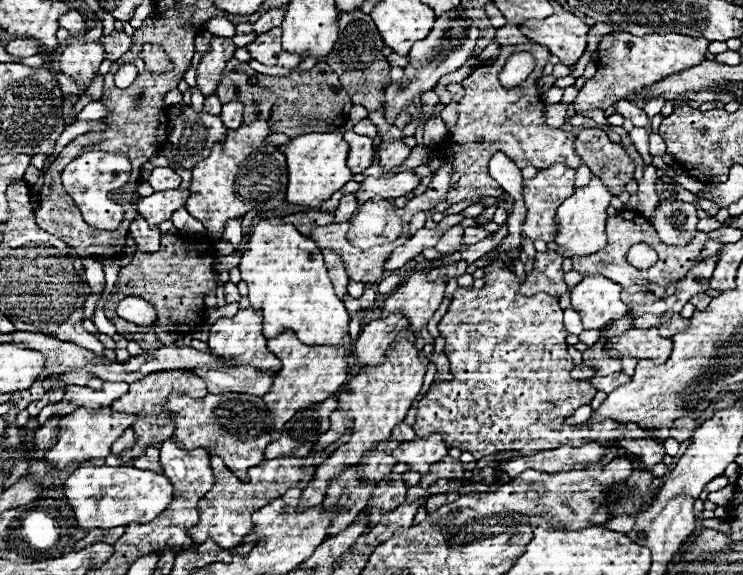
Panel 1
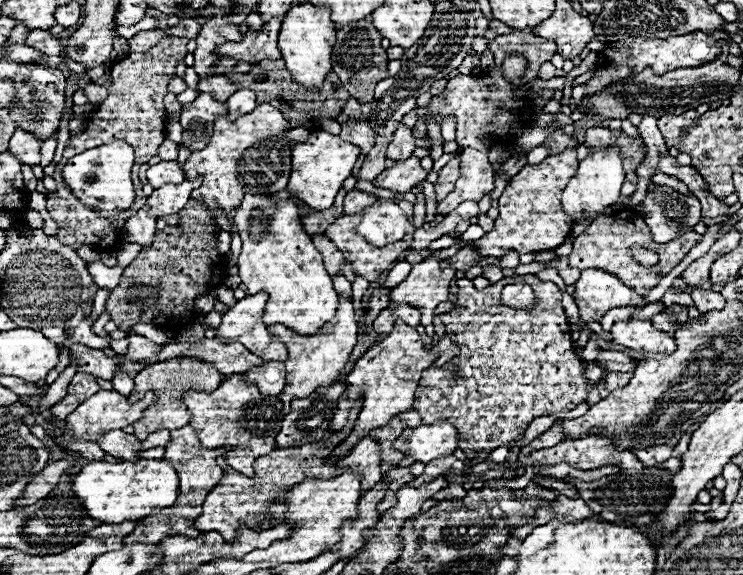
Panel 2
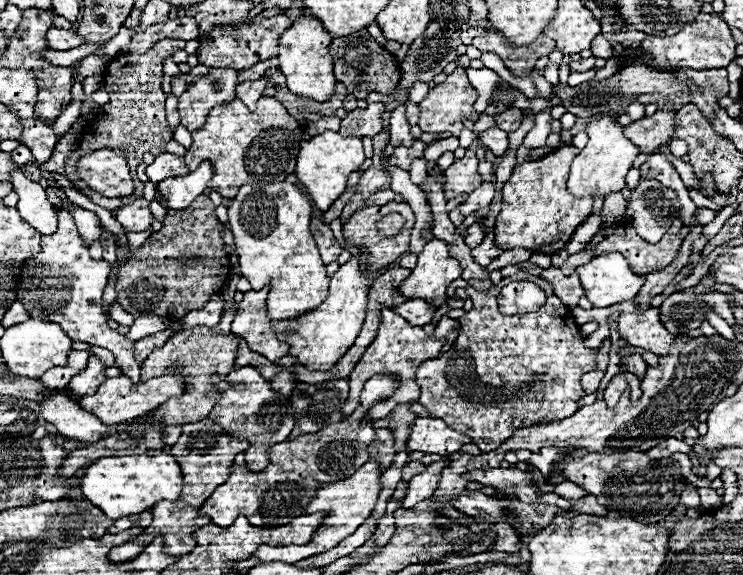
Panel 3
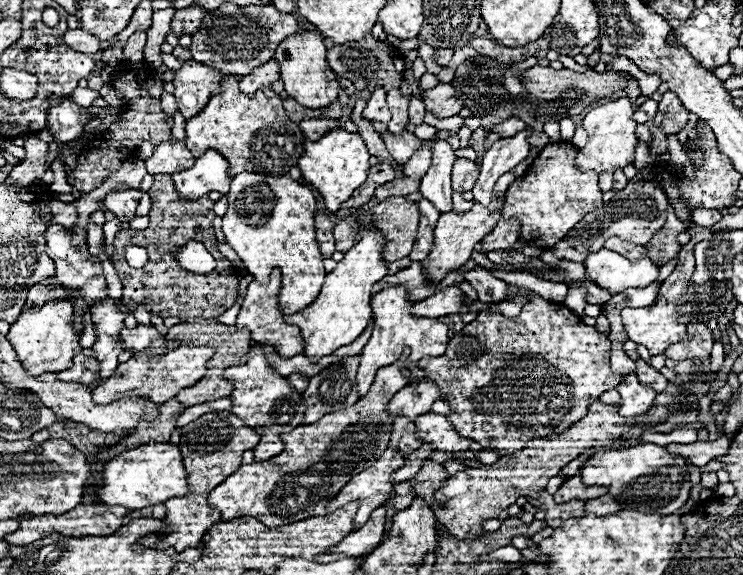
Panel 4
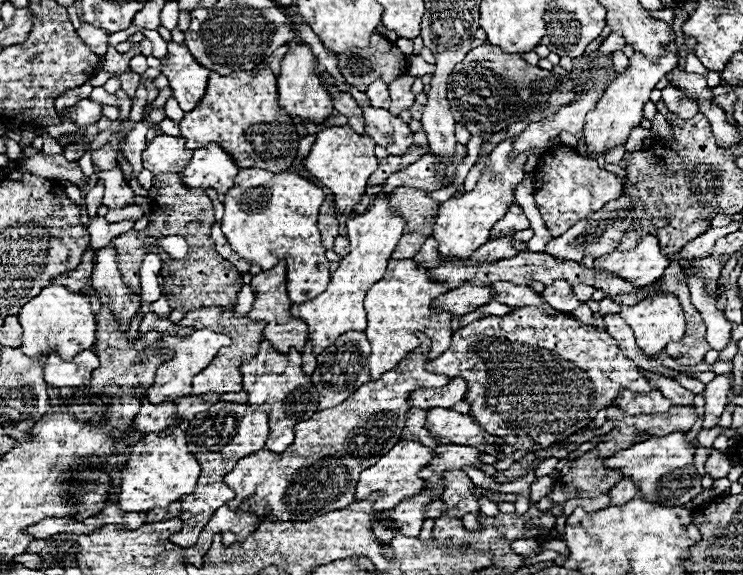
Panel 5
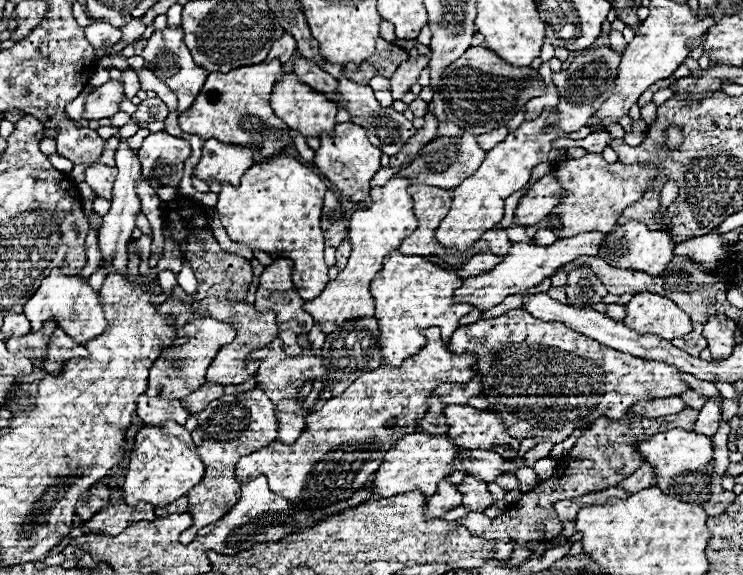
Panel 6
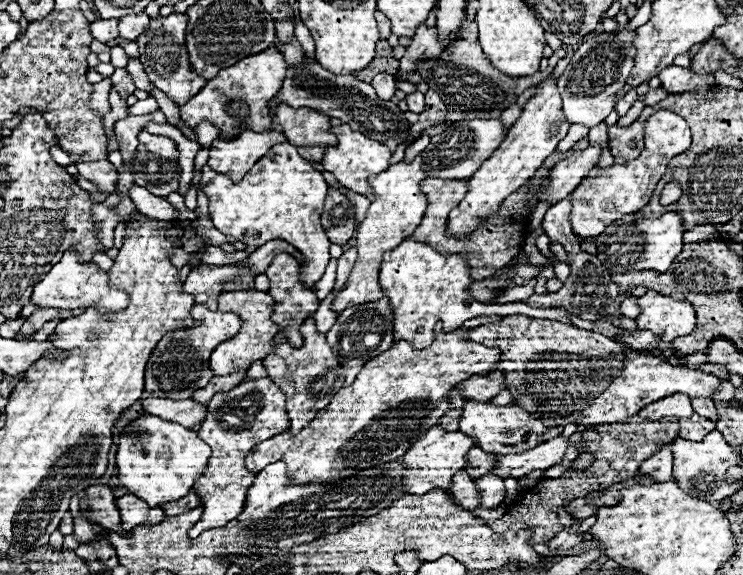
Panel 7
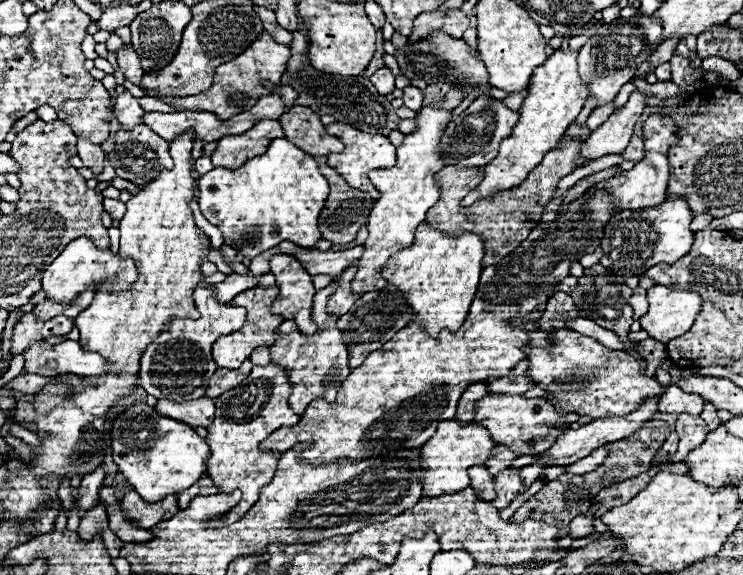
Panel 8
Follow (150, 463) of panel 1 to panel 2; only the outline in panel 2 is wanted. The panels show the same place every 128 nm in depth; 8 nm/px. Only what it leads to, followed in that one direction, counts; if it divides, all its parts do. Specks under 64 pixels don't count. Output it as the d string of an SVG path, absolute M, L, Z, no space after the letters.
M112 430L112 432L104 432L96 444L100 444L100 448L106 452L106 454L112 454L116 458L122 458L122 460L138 460L138 452L140 452L140 442L132 436L132 434L126 434L122 430Z

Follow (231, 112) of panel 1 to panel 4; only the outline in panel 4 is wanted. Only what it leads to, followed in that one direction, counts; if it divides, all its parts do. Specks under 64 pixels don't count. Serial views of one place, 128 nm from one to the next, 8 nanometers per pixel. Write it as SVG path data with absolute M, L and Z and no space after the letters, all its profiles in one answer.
M272 58L266 64L254 68L254 72L246 74L244 78L240 78L240 90L252 94L252 92L256 92L256 88L270 86L276 80L280 80L280 68L278 68L278 62Z

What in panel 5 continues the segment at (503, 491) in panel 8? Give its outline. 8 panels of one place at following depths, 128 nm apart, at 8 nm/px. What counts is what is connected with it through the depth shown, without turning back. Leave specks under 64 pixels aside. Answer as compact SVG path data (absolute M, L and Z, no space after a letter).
M444 472L442 474L444 492L440 500L446 502L448 514L460 518L466 512L478 514L478 496L474 494L474 484L464 472Z

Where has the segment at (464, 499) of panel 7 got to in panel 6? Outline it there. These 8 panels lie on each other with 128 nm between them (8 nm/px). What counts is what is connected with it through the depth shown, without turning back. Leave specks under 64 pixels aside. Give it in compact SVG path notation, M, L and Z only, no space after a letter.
M442 480L438 492L428 500L428 516L442 516L444 512L454 510L462 504L462 498L464 496L456 484L452 484L450 480Z

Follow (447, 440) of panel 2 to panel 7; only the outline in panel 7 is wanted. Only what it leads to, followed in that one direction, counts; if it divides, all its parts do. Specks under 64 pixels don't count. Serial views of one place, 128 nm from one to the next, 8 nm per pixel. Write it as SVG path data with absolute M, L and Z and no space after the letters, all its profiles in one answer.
M468 400L462 410L464 414L460 418L460 428L464 428L468 436L476 436L476 440L480 440L478 448L490 454L520 454L532 450L536 444L540 444L540 436L548 430L540 418L534 418L532 412L514 404L496 406L492 402Z

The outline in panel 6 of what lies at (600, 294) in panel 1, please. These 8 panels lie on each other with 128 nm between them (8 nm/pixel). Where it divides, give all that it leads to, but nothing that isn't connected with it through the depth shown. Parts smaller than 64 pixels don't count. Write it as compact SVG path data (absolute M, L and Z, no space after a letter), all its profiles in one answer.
M632 220L606 234L604 242L600 244L598 256L604 258L614 268L632 268L638 272L650 272L652 276L658 276L668 266L668 260L672 260L674 248L676 244L672 242L672 236L668 234L666 228L648 230L646 224Z

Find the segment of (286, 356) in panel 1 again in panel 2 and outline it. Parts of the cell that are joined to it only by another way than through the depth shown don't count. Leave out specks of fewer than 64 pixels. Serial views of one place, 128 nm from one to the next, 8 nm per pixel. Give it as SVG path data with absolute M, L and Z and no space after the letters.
M340 298L336 316L312 336L296 334L294 330L290 330L282 324L272 324L272 326L268 326L268 330L274 336L280 336L280 340L288 348L286 386L284 386L284 392L280 394L280 400L284 402L284 414L288 414L290 412L290 400L294 396L310 396L312 392L316 392L316 388L334 384L338 374L342 372L342 368L344 368L346 360L350 358L350 352L356 344L356 336L358 336L358 322L354 320L354 300L352 298L350 300Z

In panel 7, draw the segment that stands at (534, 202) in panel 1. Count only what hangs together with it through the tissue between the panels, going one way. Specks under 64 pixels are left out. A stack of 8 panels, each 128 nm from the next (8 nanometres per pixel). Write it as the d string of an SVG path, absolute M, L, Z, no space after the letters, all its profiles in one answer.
M670 110L654 112L646 120L644 134L650 134L650 136L644 138L646 148L642 150L640 158L636 158L632 162L626 162L622 166L614 164L604 174L596 174L596 168L592 168L590 174L582 180L582 184L574 190L570 222L572 222L572 230L578 236L594 238L594 236L602 234L606 230L606 226L610 222L618 220L620 216L634 214L634 212L642 210L650 202L652 192L654 192L656 184L660 182L660 178L664 176L670 158L684 152L688 148L688 144L690 144L688 124L684 122L684 118L680 118L678 114L674 114Z

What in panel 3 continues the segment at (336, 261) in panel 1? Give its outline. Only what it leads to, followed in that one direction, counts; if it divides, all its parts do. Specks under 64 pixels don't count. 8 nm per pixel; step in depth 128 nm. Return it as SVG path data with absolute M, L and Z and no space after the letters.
M314 216L314 218L312 218L312 224L310 224L310 230L312 230L314 238L316 238L316 244L318 244L318 250L320 250L320 254L322 254L324 264L334 262L334 260L338 258L338 254L342 252L342 248L340 248L340 244L336 242L330 226L324 224L320 218Z

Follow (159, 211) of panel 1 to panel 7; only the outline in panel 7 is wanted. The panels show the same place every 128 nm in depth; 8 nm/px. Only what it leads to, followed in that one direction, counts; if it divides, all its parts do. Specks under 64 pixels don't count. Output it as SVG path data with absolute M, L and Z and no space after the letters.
M246 130L236 138L220 140L216 138L210 146L210 158L208 166L214 172L224 172L232 180L240 180L268 148L280 140L286 140L280 130L266 130L266 132L254 132Z

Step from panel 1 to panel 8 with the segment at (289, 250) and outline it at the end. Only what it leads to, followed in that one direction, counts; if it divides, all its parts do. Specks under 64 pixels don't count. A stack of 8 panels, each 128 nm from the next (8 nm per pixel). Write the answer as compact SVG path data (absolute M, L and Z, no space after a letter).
M274 138L266 152L254 158L248 158L244 166L230 170L230 168L212 168L208 174L204 174L198 180L198 204L206 220L214 226L220 228L224 236L224 244L228 242L236 244L238 254L246 258L256 258L258 254L278 246L280 242L288 240L294 242L296 246L302 248L316 248L316 242L320 240L320 230L318 230L318 214L324 208L324 202L328 198L328 180L318 168L318 162L296 148L290 140L286 138Z

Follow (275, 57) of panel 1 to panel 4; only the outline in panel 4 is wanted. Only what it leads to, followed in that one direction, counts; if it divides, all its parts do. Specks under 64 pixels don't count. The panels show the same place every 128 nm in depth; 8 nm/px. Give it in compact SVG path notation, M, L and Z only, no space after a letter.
M224 2L220 8L208 12L200 24L200 28L192 34L192 44L190 44L190 52L192 58L204 66L216 68L222 74L236 74L236 76L244 76L248 72L252 72L252 68L264 64L264 60L270 60L276 52L276 48L292 34L298 32L298 24L294 20L292 14L284 14L280 10L276 10L272 4L268 6L236 6L232 2Z

